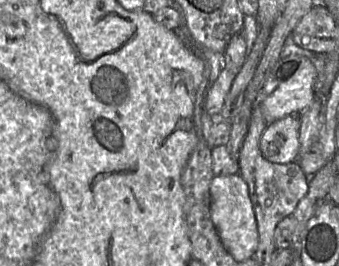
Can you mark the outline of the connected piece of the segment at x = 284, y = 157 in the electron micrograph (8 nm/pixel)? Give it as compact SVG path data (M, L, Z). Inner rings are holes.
M289 115L268 124L260 139L261 153L277 164L297 162L299 158L299 119Z

